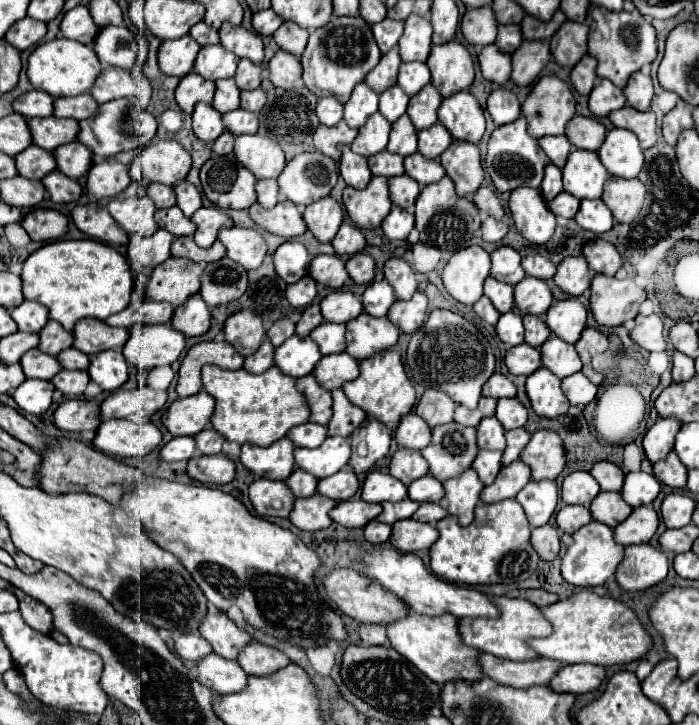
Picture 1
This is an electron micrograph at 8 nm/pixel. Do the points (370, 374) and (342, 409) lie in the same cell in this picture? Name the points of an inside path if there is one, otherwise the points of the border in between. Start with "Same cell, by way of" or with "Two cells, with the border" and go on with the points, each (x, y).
Two cells, with the border (342, 388), (345, 396), (353, 404), (359, 406), (365, 412), (366, 417)

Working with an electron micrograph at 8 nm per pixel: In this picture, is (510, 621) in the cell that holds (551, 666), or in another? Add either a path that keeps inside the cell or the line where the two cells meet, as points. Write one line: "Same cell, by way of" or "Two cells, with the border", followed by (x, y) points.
Two cells, with the border (482, 653), (489, 653), (493, 656), (498, 656), (499, 658), (506, 658), (507, 660), (512, 661), (527, 661), (537, 659), (540, 657)

